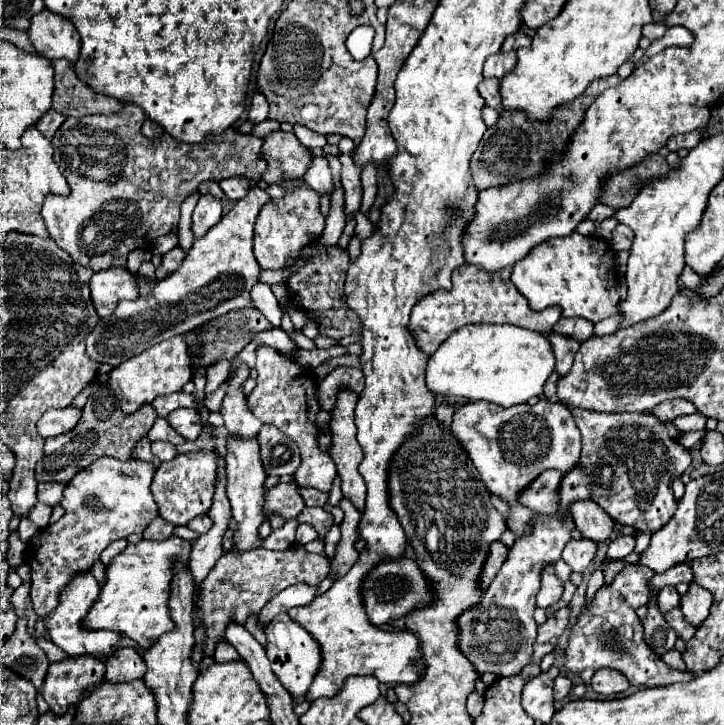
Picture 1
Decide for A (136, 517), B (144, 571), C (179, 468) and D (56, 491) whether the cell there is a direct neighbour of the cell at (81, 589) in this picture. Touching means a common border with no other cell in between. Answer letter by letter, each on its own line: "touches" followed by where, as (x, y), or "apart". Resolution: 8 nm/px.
A: touches (61, 592)
B: touches (96, 630)
C: apart
D: apart

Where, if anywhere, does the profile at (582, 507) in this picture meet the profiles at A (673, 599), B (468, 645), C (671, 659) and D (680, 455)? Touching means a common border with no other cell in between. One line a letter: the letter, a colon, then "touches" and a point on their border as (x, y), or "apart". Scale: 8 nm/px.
A: apart
B: touches (569, 509)
C: apart
D: touches (603, 509)

